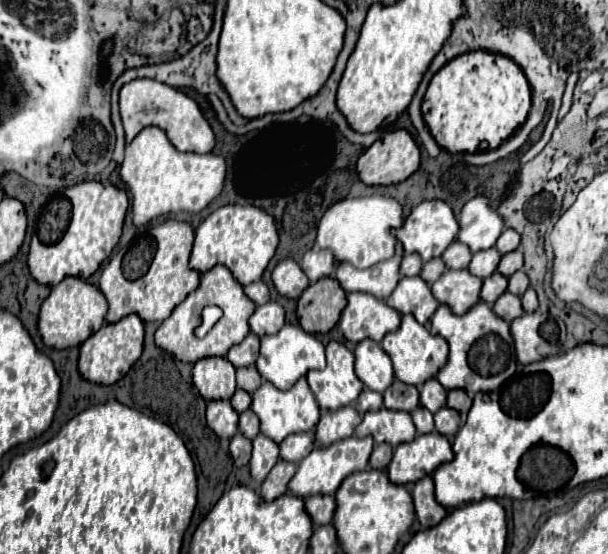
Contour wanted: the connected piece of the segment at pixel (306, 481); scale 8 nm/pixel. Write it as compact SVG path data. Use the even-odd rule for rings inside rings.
M347 437L347 439L341 439L341 441L333 443L327 449L313 449L299 463L299 469L297 469L295 477L289 481L289 489L297 497L309 497L309 495L317 495L317 493L323 493L323 495L335 493L337 487L341 485L341 481L347 475L367 469L367 461L369 461L371 451L373 451L373 439L371 437L365 437L365 439Z

